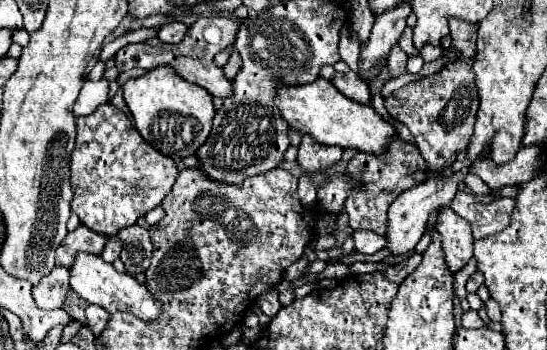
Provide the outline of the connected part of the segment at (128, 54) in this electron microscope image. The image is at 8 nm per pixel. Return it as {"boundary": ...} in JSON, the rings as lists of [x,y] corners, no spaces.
{"boundary":[[[201,17],[197,19],[185,39],[177,45],[159,45],[159,47],[149,47],[147,43],[133,43],[117,51],[115,55],[115,65],[119,71],[129,71],[133,67],[143,67],[143,69],[153,69],[159,65],[171,65],[179,75],[183,75],[189,83],[195,83],[203,89],[209,91],[211,97],[227,99],[233,95],[233,83],[225,77],[223,69],[219,69],[213,63],[213,55],[223,51],[225,47],[233,47],[235,37],[239,27],[245,23],[245,19],[233,19],[233,17]]]}

